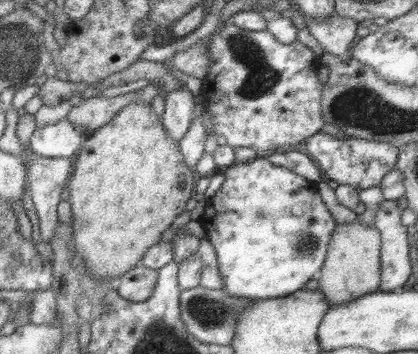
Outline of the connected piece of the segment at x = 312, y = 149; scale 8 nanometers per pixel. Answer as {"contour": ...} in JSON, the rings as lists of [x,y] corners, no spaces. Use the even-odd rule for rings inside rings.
{"contour":[[[316,133],[304,142],[307,154],[319,164],[319,168],[330,180],[339,185],[348,184],[359,190],[380,186],[383,177],[395,168],[399,158],[399,148],[387,142],[367,141],[361,138],[348,137],[346,140],[335,138],[331,134]]]}

